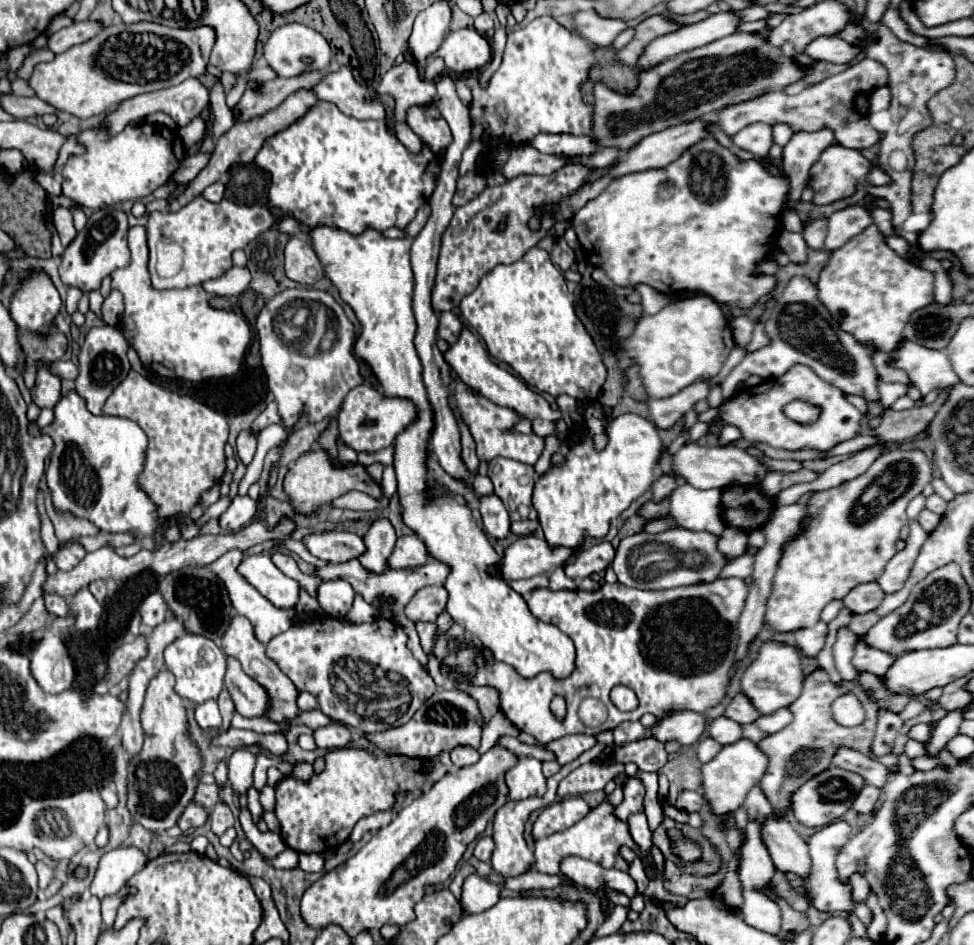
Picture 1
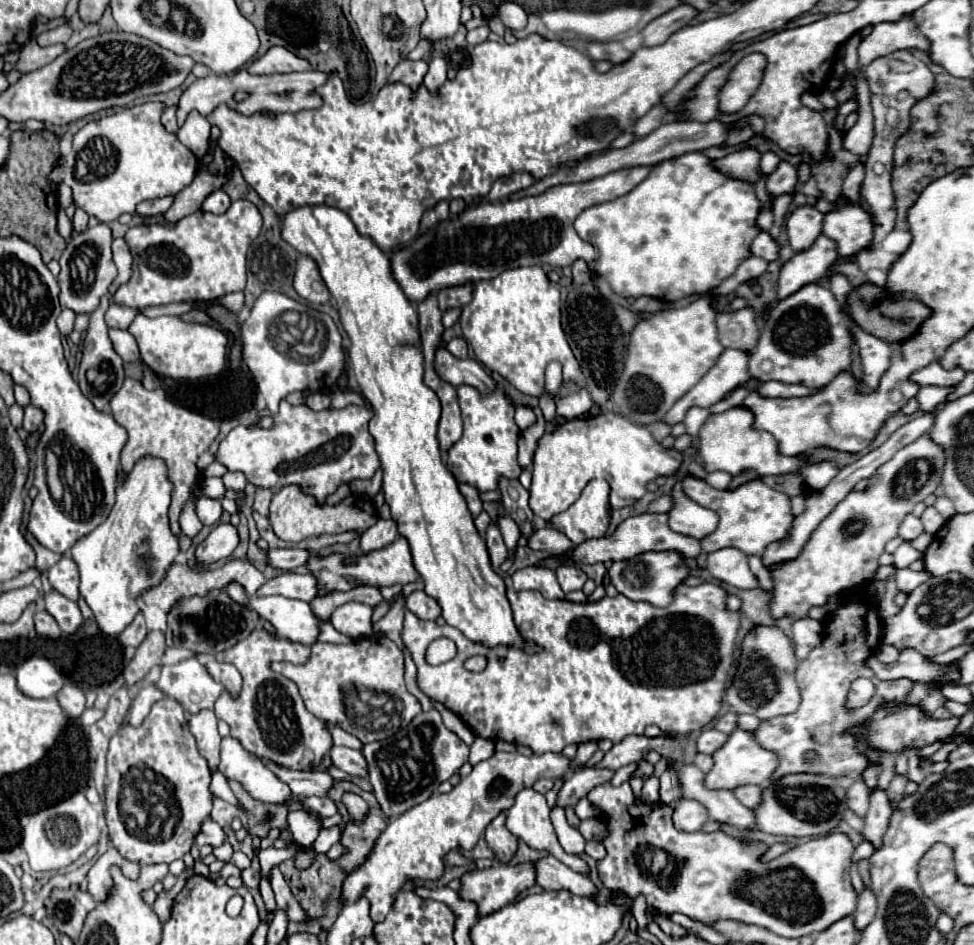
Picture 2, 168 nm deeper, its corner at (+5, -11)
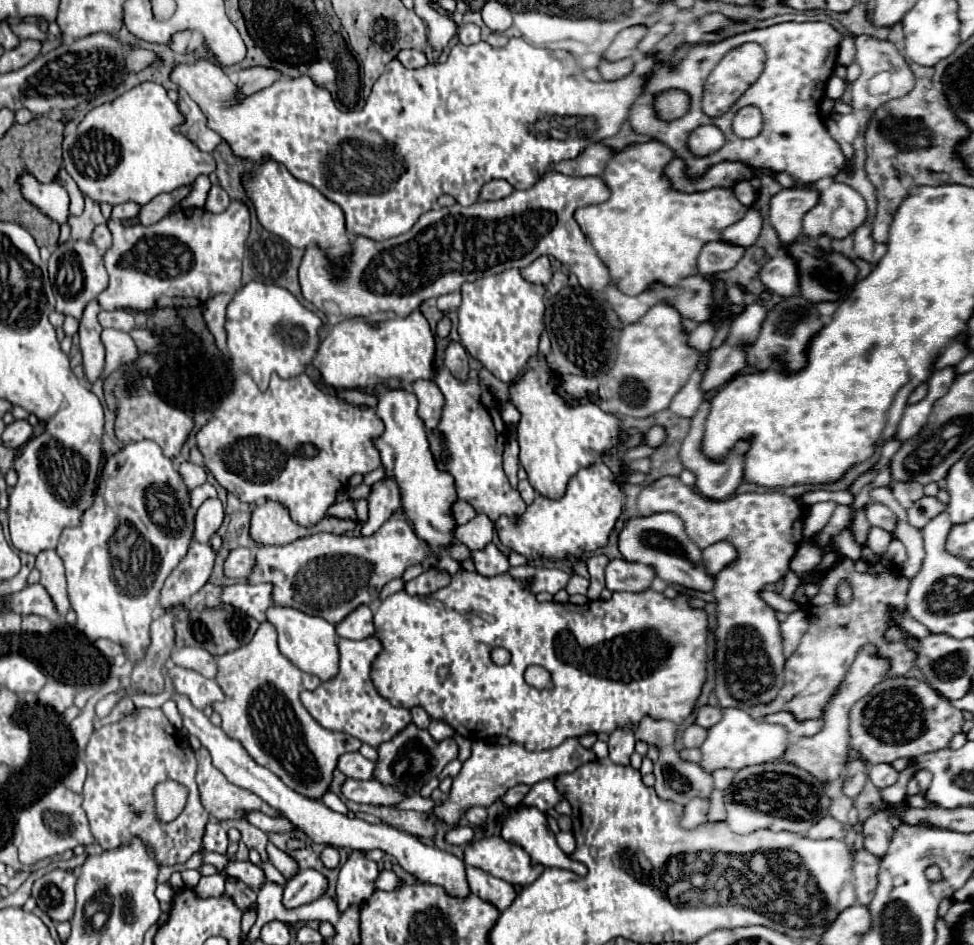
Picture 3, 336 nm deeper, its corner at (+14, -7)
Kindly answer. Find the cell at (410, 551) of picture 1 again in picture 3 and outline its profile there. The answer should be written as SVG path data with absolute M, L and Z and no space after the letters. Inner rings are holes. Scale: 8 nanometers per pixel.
M398 517L388 519L370 537L318 533L282 547L258 547L248 583L272 583L272 603L276 607L292 607L338 625L356 607L378 603L382 587L402 577L410 565L424 561L426 555L428 549L420 543L408 521Z

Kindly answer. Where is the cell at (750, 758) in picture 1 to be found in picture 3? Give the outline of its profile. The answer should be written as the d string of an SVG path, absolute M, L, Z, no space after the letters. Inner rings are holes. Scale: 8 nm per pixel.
M722 709L722 719L708 727L708 737L702 743L702 769L708 773L728 767L728 769L742 769L748 765L760 765L760 763L770 763L778 761L788 745L788 731L784 725L772 725L764 723L758 719L752 719L748 711L744 709Z

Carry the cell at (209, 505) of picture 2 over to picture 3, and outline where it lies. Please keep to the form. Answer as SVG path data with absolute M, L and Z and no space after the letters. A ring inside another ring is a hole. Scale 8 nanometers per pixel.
M210 499L204 501L202 507L196 513L196 529L194 529L194 539L198 543L210 543L212 535L220 529L224 521L224 507L220 499Z

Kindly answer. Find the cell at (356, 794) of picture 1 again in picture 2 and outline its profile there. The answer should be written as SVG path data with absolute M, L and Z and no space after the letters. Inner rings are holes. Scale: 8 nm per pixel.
M345 791L343 793L343 803L349 811L349 817L353 823L357 821L363 821L367 815L369 815L369 805L367 801L361 797L361 795L355 795L353 791Z

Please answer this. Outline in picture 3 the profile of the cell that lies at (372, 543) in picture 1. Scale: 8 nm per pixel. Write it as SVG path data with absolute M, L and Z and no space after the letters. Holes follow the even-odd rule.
M384 475L378 483L372 485L372 491L368 495L368 507L370 507L370 519L362 527L362 535L374 535L384 521L392 517L394 511L400 509L400 489L394 477Z

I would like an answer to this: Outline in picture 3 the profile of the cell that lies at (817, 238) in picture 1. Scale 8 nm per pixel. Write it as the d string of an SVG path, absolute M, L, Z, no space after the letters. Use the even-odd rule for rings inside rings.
M814 185L782 189L770 199L768 215L780 241L794 241L802 233L802 217L818 201L820 189Z

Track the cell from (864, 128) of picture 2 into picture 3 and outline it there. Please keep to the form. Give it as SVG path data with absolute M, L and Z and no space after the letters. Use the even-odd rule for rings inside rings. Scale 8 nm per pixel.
M844 37L840 41L840 49L838 49L838 63L840 65L850 65L852 59L854 59L854 53L856 53L856 47L854 47L854 37Z

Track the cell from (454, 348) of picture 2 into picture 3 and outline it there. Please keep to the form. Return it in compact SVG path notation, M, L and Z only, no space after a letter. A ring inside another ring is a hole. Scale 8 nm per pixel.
M450 343L446 349L446 359L444 359L446 369L458 379L466 381L468 379L468 355L460 343Z

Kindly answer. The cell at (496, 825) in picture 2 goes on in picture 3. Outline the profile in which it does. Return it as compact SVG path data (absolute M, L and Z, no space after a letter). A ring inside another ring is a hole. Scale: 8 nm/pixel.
M470 807L468 811L464 811L464 819L468 823L472 823L474 827L480 827L486 821L486 809L484 807Z

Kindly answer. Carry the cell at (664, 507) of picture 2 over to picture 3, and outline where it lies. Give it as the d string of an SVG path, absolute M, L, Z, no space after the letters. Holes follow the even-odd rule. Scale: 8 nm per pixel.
M662 477L652 485L646 485L638 495L638 509L640 515L652 515L662 511L676 513L686 527L688 537L701 550L718 543L728 541L734 545L738 557L718 573L718 585L712 591L716 597L716 627L714 627L714 641L716 641L716 697L722 709L726 707L748 707L754 703L772 701L778 695L778 689L784 685L784 655L782 655L782 637L778 633L780 623L776 619L776 611L762 601L760 593L766 585L778 583L788 573L788 563L798 551L798 543L802 543L802 529L804 529L804 509L798 505L796 499L784 493L742 493L732 495L722 501L714 501L702 497L692 487L684 485L678 477Z

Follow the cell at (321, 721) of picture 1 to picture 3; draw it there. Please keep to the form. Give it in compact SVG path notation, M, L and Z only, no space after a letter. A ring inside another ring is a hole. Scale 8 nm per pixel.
M414 723L408 725L398 737L378 747L380 761L376 763L376 779L386 785L396 785L400 791L418 793L422 785L426 785L432 777L438 777L440 771L458 757L458 745L454 739L446 739L436 743L428 731L420 731Z

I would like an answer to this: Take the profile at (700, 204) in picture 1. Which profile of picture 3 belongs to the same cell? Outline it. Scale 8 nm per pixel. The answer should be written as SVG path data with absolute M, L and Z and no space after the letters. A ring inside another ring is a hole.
M648 141L648 143L634 143L620 151L616 151L614 159L604 169L604 183L610 189L610 199L600 205L582 207L574 213L580 229L592 241L594 249L608 265L612 283L622 289L626 295L638 295L650 287L654 281L662 281L666 285L676 285L682 277L696 275L696 259L702 245L710 241L718 241L722 231L746 215L746 207L734 197L732 189L708 189L702 193L678 193L670 189L670 181L662 169L670 163L672 153L662 141Z

